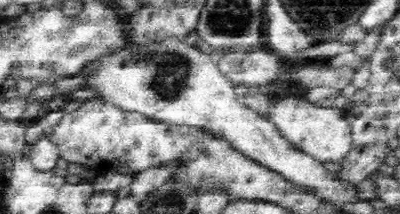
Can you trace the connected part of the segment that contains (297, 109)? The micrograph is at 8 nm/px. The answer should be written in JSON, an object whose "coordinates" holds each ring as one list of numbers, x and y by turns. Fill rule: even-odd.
{"coordinates":[[284,97,278,99,272,107,271,121,280,130,280,133,290,140,296,149,313,155,317,160,324,163,338,163,344,166,346,161,352,157,354,151,354,136,350,122,343,117,338,109,328,107,322,108,312,106,304,99,298,97]]}

